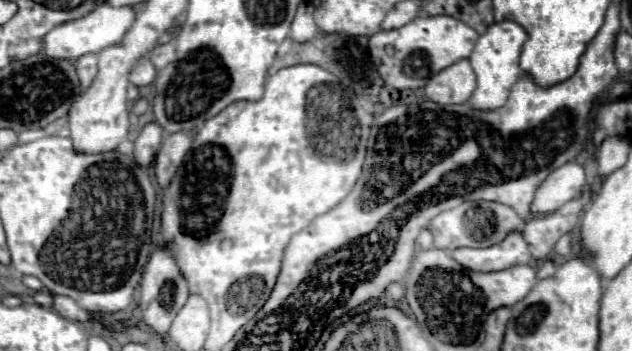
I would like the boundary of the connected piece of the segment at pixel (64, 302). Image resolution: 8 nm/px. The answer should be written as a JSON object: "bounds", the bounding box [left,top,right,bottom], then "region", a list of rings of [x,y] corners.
{"bounds":[52,295,92,321],"region":[[[52,295],[52,309],[56,313],[60,313],[62,317],[66,319],[72,319],[72,321],[88,321],[92,315],[84,309],[80,309],[70,297],[64,297],[64,295]]]}

